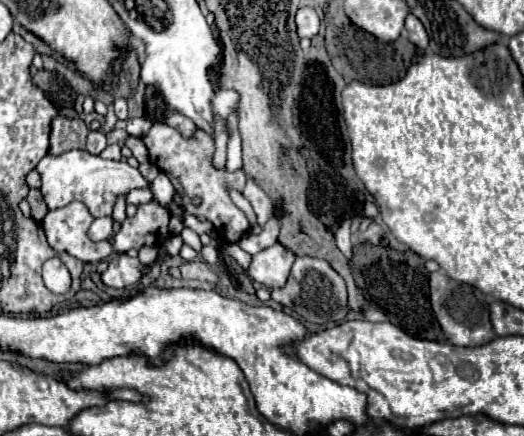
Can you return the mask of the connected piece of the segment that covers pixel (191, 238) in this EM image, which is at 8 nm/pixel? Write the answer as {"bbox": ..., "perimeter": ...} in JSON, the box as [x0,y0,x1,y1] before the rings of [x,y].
{"bbox":[180,227,202,251],"perimeter":[[[184,227],[184,229],[182,229],[182,233],[180,233],[180,237],[182,237],[182,239],[184,239],[184,243],[186,243],[186,245],[190,245],[194,251],[200,251],[200,249],[202,249],[202,243],[200,243],[198,233],[194,233],[192,229]]]}

